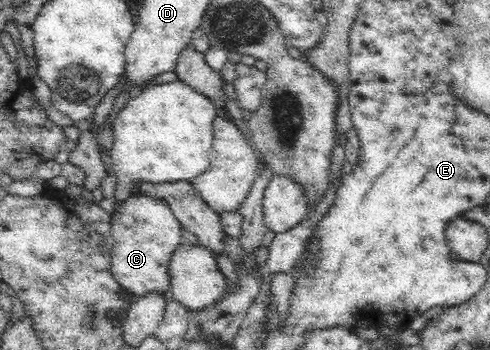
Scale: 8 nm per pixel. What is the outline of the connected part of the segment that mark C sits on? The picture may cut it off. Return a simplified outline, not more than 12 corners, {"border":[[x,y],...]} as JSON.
{"border":[[163,200],[111,215],[111,268],[125,294],[167,292],[182,224]]}

